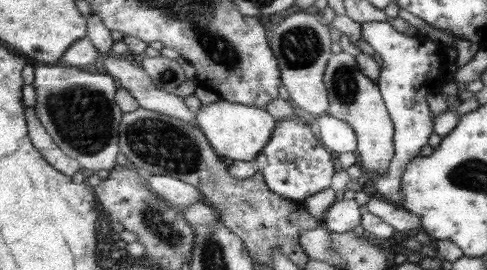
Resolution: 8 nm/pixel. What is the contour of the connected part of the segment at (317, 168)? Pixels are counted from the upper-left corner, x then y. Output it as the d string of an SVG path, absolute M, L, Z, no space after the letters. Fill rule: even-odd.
M299 114L277 124L271 144L267 144L267 148L259 154L257 160L235 162L229 170L231 170L231 176L241 182L251 180L261 170L273 192L295 202L307 202L311 196L331 186L335 176L335 162L331 154L333 152L327 146L323 146L323 142L313 134L313 128L309 126L307 118Z

